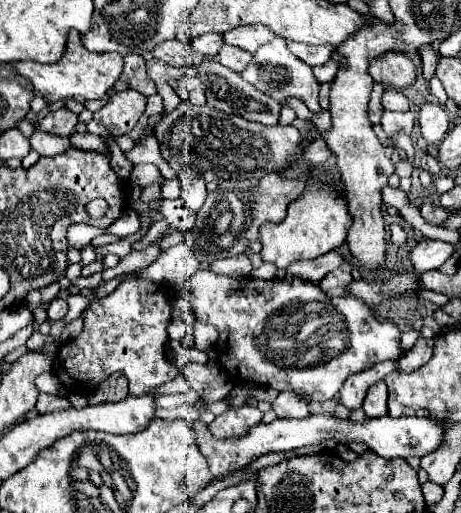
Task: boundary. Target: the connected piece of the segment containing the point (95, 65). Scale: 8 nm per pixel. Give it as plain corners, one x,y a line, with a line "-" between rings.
78,31
68,33
68,45
66,53
58,63
44,65
44,63
32,63
32,61
20,61
16,63
16,71
30,79
34,85
34,101
32,111
38,113
46,109
48,105
64,99
64,97
86,97
86,99
102,99
108,89
114,87
122,73
122,61
124,57
118,53
92,53
82,45
82,35

